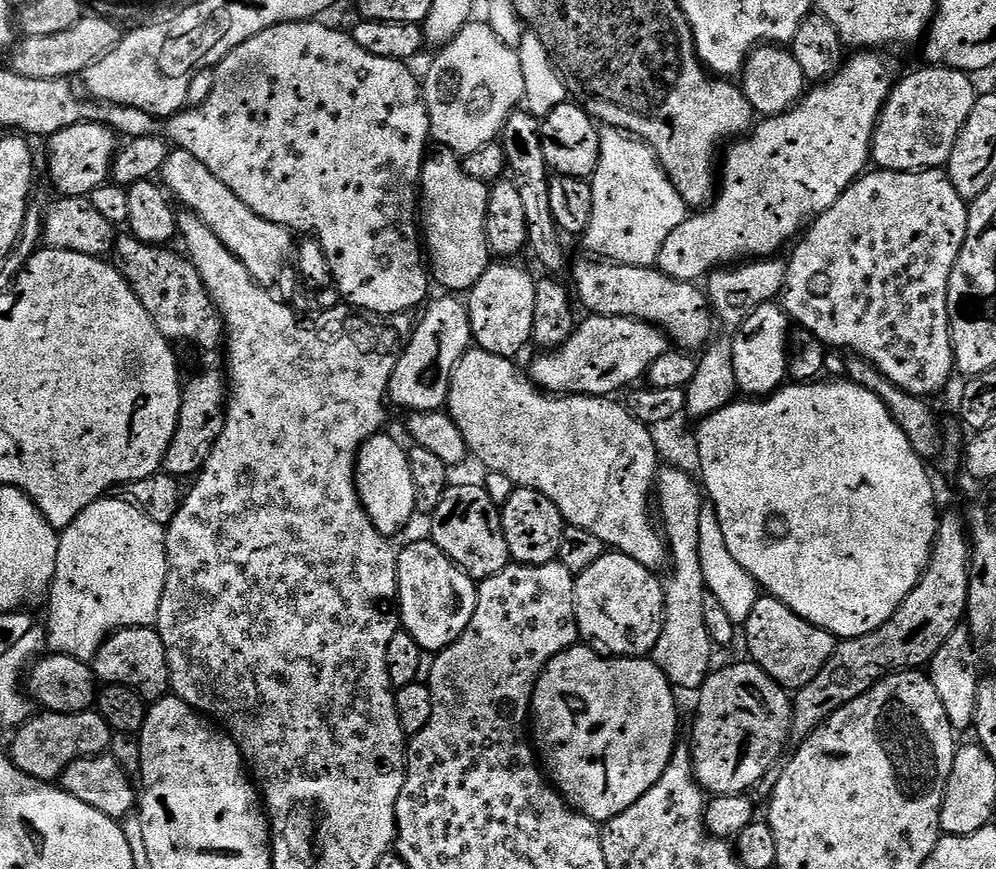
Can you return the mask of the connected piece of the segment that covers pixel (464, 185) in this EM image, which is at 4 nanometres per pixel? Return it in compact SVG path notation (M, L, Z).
M433 147L424 157L418 193L418 220L430 261L430 276L448 292L467 294L486 274L490 249L486 238L489 185L475 179L462 165L461 157L449 148Z

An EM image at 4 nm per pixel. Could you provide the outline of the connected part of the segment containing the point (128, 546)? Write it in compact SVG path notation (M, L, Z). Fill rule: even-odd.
M101 498L86 506L86 510L82 510L82 514L78 514L78 518L74 518L74 522L59 533L56 573L47 597L46 644L53 653L88 662L100 645L121 628L155 625L168 577L165 531L166 528L152 521L143 508L119 498Z

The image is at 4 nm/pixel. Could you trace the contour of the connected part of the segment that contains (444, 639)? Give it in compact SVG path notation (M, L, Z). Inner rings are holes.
M431 539L416 540L399 549L398 615L403 631L409 632L425 653L435 654L449 648L470 626L476 609L477 581L471 580Z

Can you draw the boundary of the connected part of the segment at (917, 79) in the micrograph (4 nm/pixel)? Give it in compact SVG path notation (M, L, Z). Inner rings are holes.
M924 66L921 72L912 72L908 77L901 79L899 83L893 87L892 92L888 95L888 100L884 103L884 109L880 111L880 120L876 124L876 133L872 135L872 150L870 160L877 169L886 172L922 172L925 170L940 170L947 165L950 154L954 150L954 142L958 142L958 134L962 130L962 126L966 126L966 122L970 118L970 110L974 110L974 102L978 95L978 89L972 85L973 77L966 72L958 72L954 68L945 68L943 66Z

